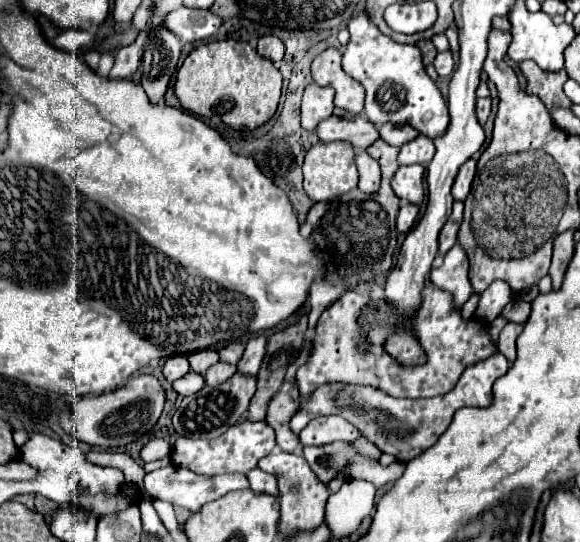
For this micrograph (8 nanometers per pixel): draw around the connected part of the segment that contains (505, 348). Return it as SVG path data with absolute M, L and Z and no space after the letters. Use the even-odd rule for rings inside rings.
M509 322L509 324L505 324L505 328L499 334L499 342L497 342L499 344L499 352L503 356L507 356L509 362L515 362L515 340L517 340L517 336L521 332L523 332L523 326Z

